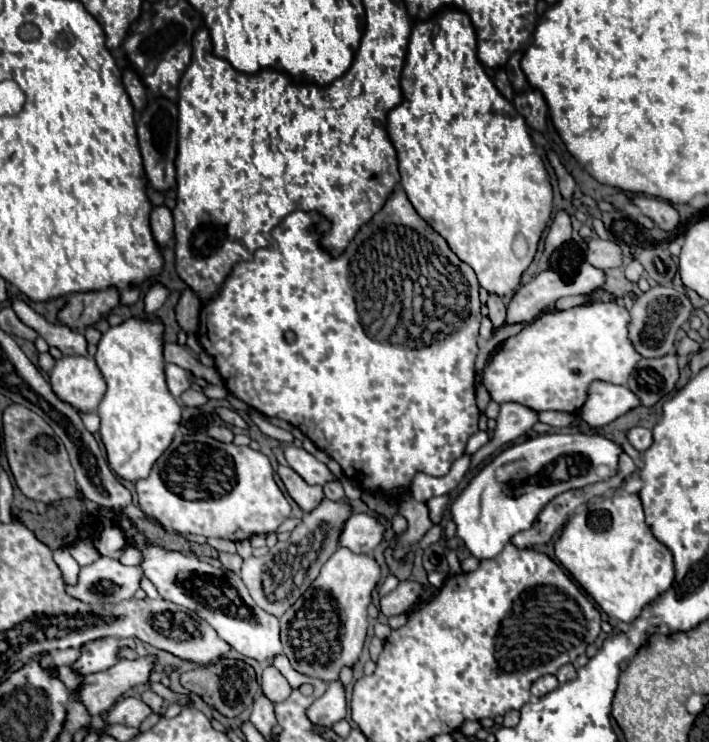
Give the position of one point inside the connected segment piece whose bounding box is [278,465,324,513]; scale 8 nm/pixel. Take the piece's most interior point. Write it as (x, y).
(307, 496)

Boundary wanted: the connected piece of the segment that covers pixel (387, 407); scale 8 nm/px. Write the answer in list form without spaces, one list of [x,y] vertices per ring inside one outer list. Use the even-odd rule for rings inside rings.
[[[396,187],[386,199],[382,209],[360,227],[348,247],[338,255],[330,255],[328,249],[320,245],[320,239],[330,231],[330,221],[316,211],[294,211],[272,231],[272,249],[258,249],[250,261],[240,261],[232,267],[230,275],[224,279],[220,293],[202,303],[198,321],[198,343],[212,355],[214,365],[230,393],[250,407],[258,409],[268,417],[278,417],[294,427],[298,427],[314,445],[326,451],[332,459],[340,463],[344,475],[362,491],[378,491],[398,501],[402,491],[410,487],[412,477],[424,471],[432,477],[442,477],[450,471],[450,465],[464,455],[464,447],[470,435],[478,431],[480,411],[476,407],[474,391],[474,361],[478,355],[478,327],[480,327],[480,299],[478,299],[478,279],[470,265],[458,259],[458,255],[448,247],[446,239],[436,233],[410,205],[402,187]],[[424,303],[430,303],[434,313],[424,311]]]

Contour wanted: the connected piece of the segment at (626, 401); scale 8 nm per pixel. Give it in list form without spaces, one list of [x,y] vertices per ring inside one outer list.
[[[592,381],[578,415],[590,427],[602,427],[628,413],[636,405],[640,405],[640,401],[628,387],[606,381]]]

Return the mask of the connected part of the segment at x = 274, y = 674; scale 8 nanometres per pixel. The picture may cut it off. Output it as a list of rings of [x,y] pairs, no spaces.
[[[268,665],[262,673],[262,691],[272,703],[278,703],[288,699],[288,695],[292,693],[292,687],[274,665]]]

